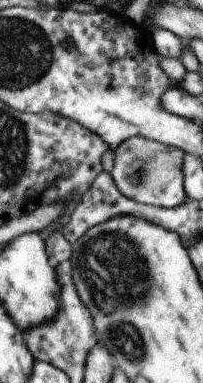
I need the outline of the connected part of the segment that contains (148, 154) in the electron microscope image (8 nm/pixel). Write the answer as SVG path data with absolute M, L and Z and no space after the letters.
M133 136L121 142L113 150L113 154L115 158L113 158L111 176L125 198L157 208L175 208L187 202L183 190L183 156L185 156L183 150L165 146L161 142L143 136Z

